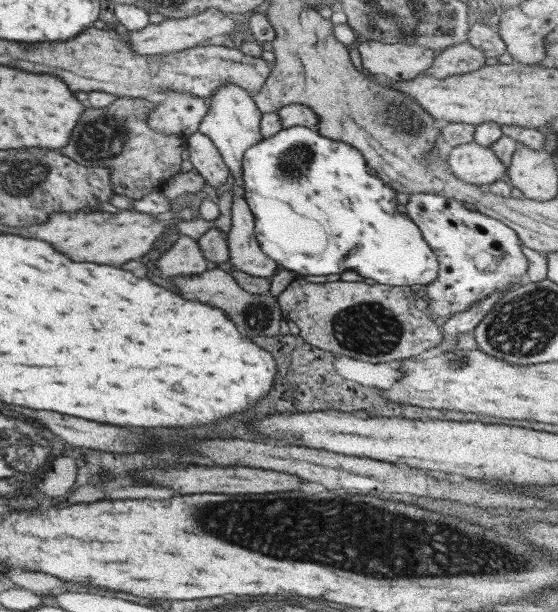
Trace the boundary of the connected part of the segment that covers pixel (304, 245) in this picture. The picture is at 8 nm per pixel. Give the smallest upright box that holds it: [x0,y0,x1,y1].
[243,125,439,287]

